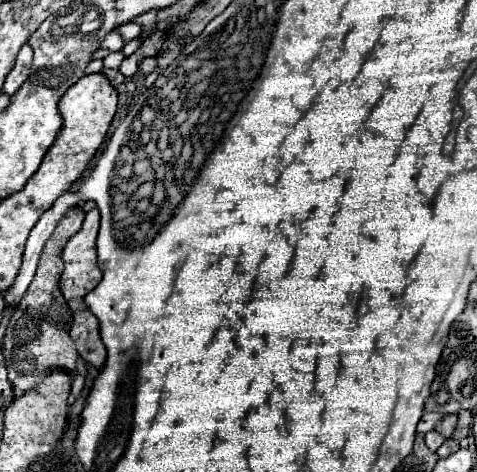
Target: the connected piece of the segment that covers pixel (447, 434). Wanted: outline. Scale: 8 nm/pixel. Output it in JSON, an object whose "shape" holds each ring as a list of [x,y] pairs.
{"shape":[[[450,414],[450,416],[444,416],[438,424],[436,424],[436,432],[438,434],[442,434],[446,440],[450,440],[452,438],[452,434],[454,434],[454,430],[456,430],[456,414]]]}

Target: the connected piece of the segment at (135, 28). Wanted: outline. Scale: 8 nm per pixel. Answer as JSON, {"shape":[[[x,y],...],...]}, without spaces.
{"shape":[[[128,22],[128,24],[120,24],[120,26],[116,28],[116,32],[122,36],[124,42],[130,42],[132,38],[140,36],[140,26],[134,24],[134,22]]]}

